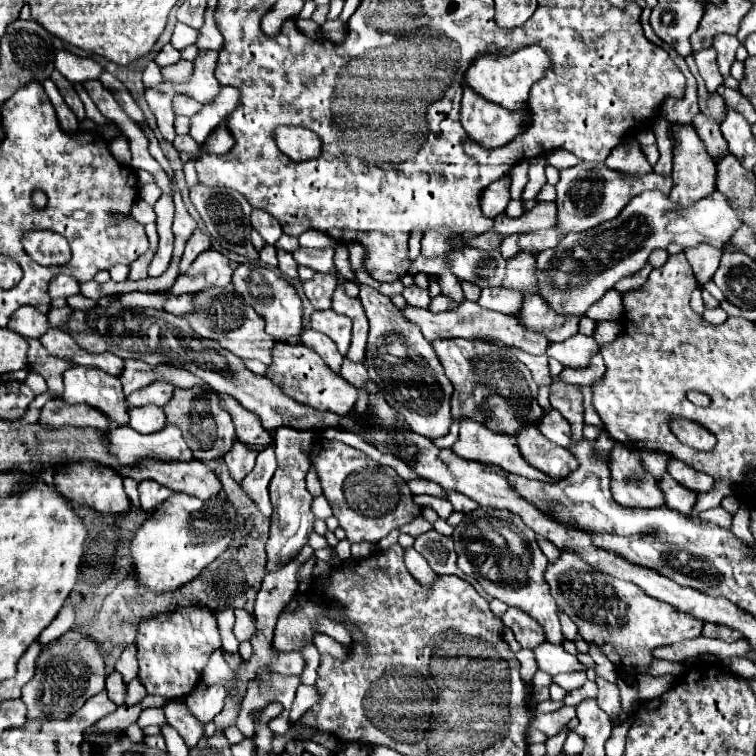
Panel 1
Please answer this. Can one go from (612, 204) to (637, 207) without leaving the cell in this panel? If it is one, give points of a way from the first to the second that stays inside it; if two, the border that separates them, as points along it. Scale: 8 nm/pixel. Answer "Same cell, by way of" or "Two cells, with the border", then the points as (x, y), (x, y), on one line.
Two cells, with the border (583, 231), (616, 218), (626, 207), (626, 204), (632, 198), (639, 196), (643, 191), (662, 191), (669, 196)

